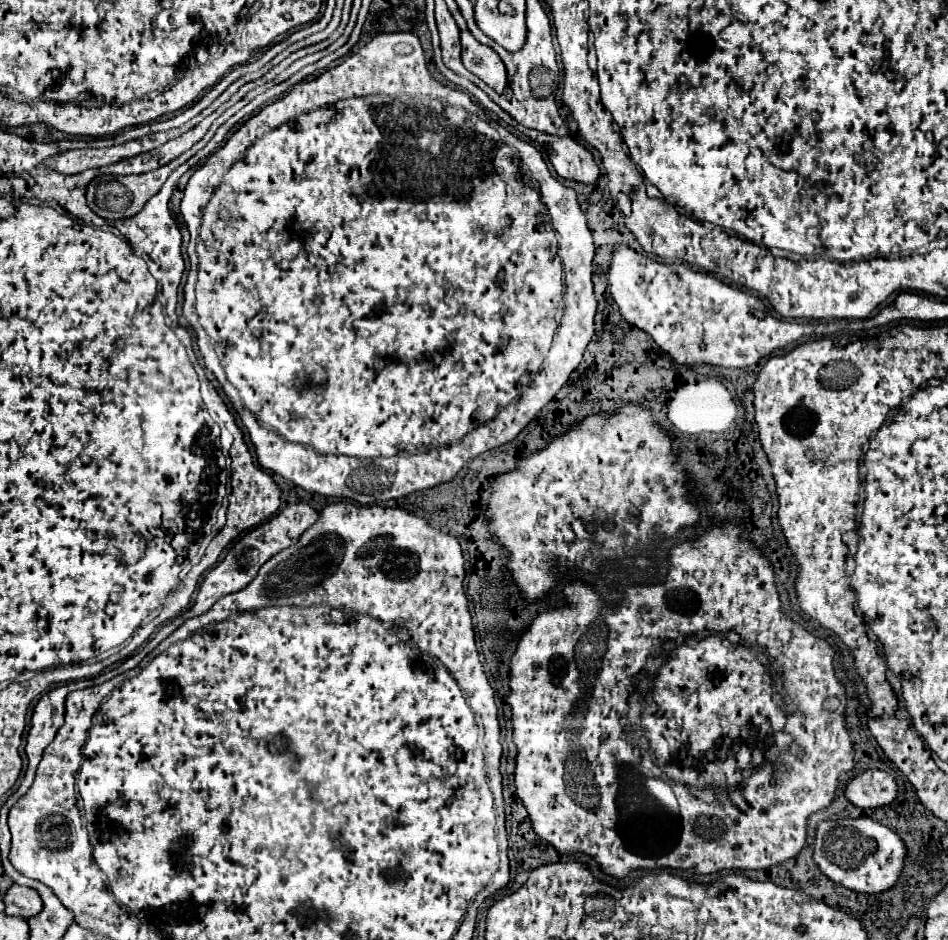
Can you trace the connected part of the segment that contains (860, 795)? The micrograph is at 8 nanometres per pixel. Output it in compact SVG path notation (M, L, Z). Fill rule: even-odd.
M866 770L848 782L844 794L858 808L880 808L896 800L898 786L890 774L882 770Z

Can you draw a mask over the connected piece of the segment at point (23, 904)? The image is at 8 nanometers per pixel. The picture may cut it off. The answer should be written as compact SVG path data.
M12 886L6 896L6 914L8 916L20 916L20 918L32 918L38 912L42 912L42 898L38 896L38 892L24 888L24 886Z

